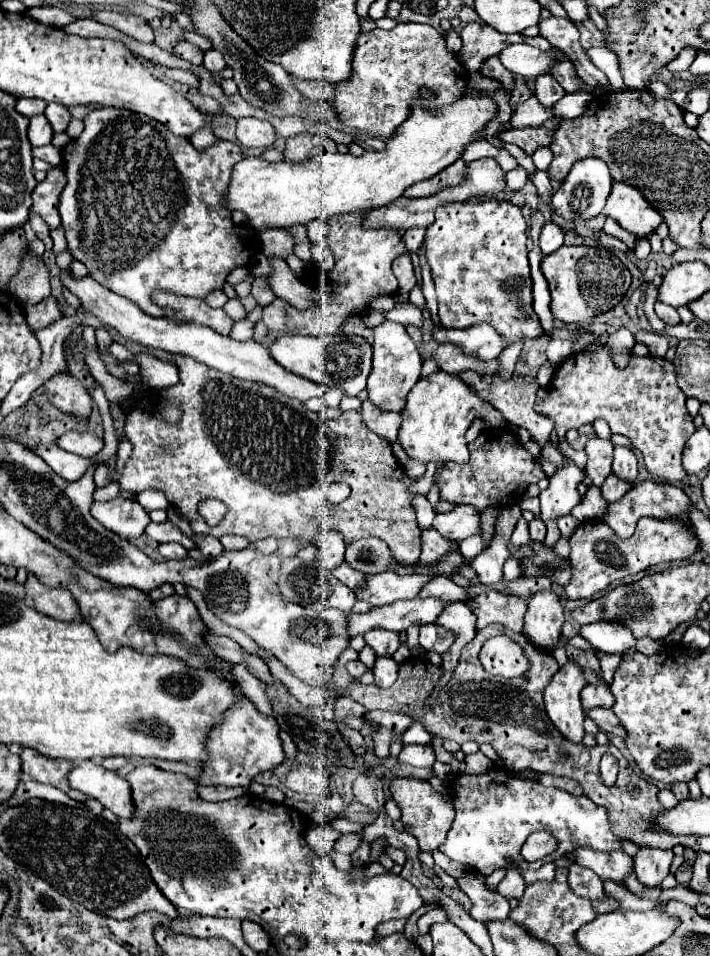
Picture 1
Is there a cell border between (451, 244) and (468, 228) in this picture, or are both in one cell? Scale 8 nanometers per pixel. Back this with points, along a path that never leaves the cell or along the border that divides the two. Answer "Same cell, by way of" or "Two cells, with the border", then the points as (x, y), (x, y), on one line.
Same cell, by way of (455, 232)

